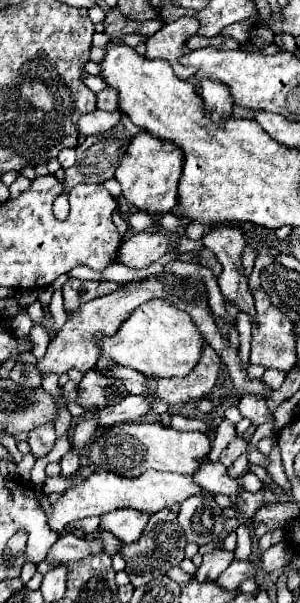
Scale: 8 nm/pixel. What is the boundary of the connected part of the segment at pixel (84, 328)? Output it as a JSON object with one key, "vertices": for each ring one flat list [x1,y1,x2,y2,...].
{"vertices":[[148,277,144,283,132,283,126,289,120,289,116,293,110,293,110,295,92,299,92,301,80,305,76,313,68,315,68,321,64,323,60,333,50,341,48,351,38,361,36,369,42,375,48,375,48,373,62,375,62,373,68,373,70,369,78,369,78,371,86,373,88,369,94,369,98,355,100,355,100,349,96,345,96,335,112,335,118,329,118,325,124,323,124,319,128,319,128,315,136,307,140,307,142,303,148,303,150,299,158,299,164,295,168,295,168,293,164,291,162,283,156,277]]}

